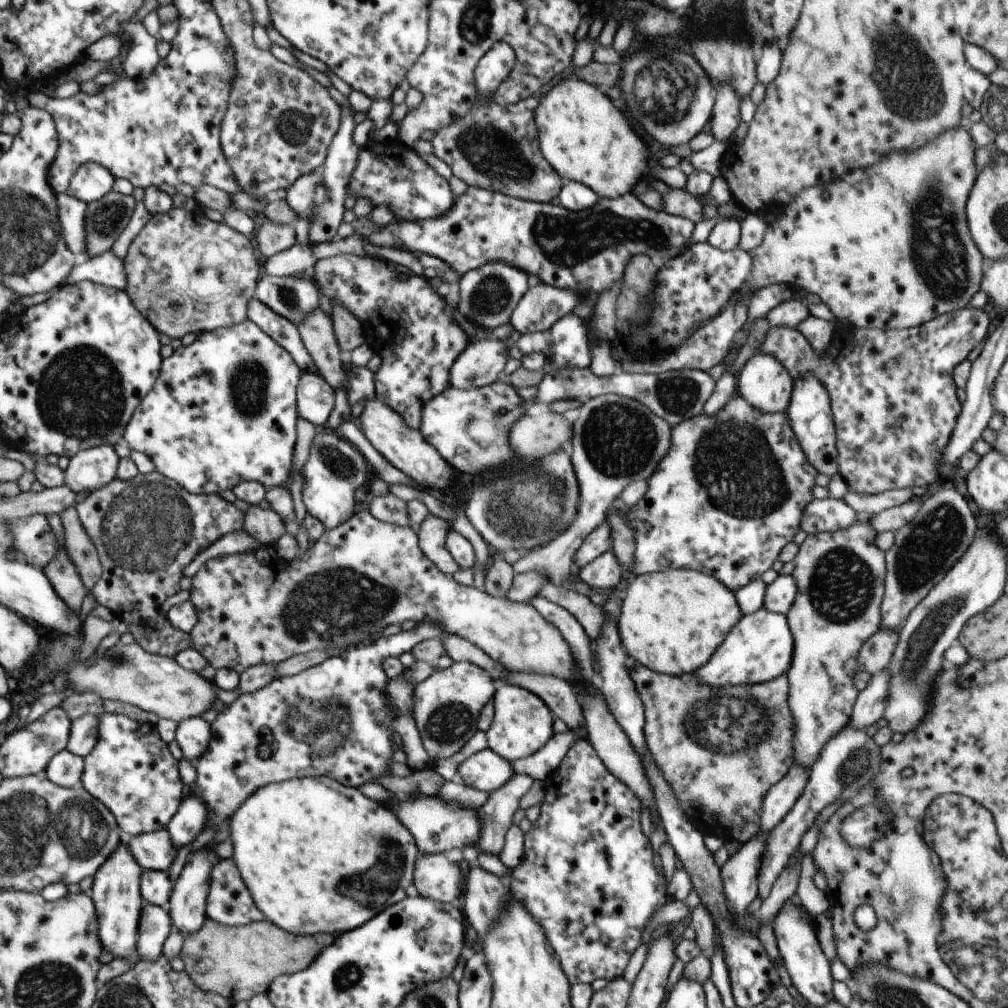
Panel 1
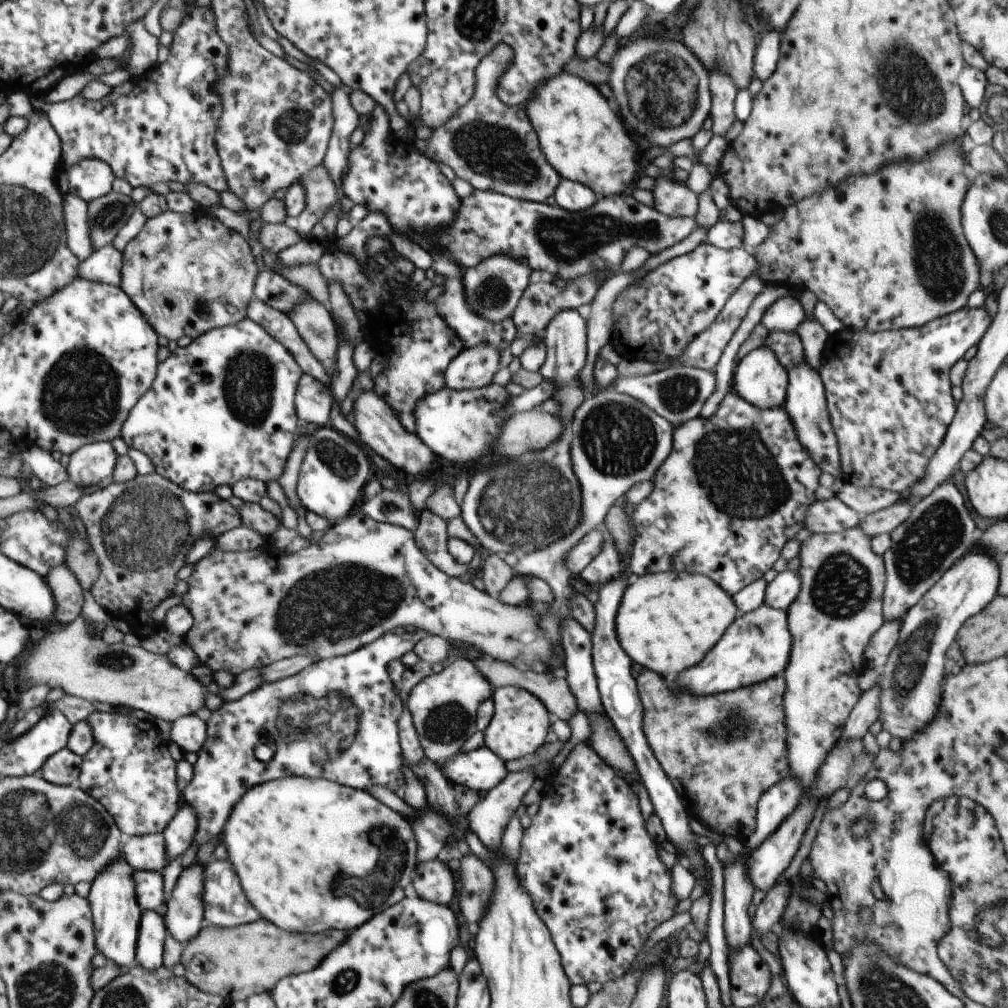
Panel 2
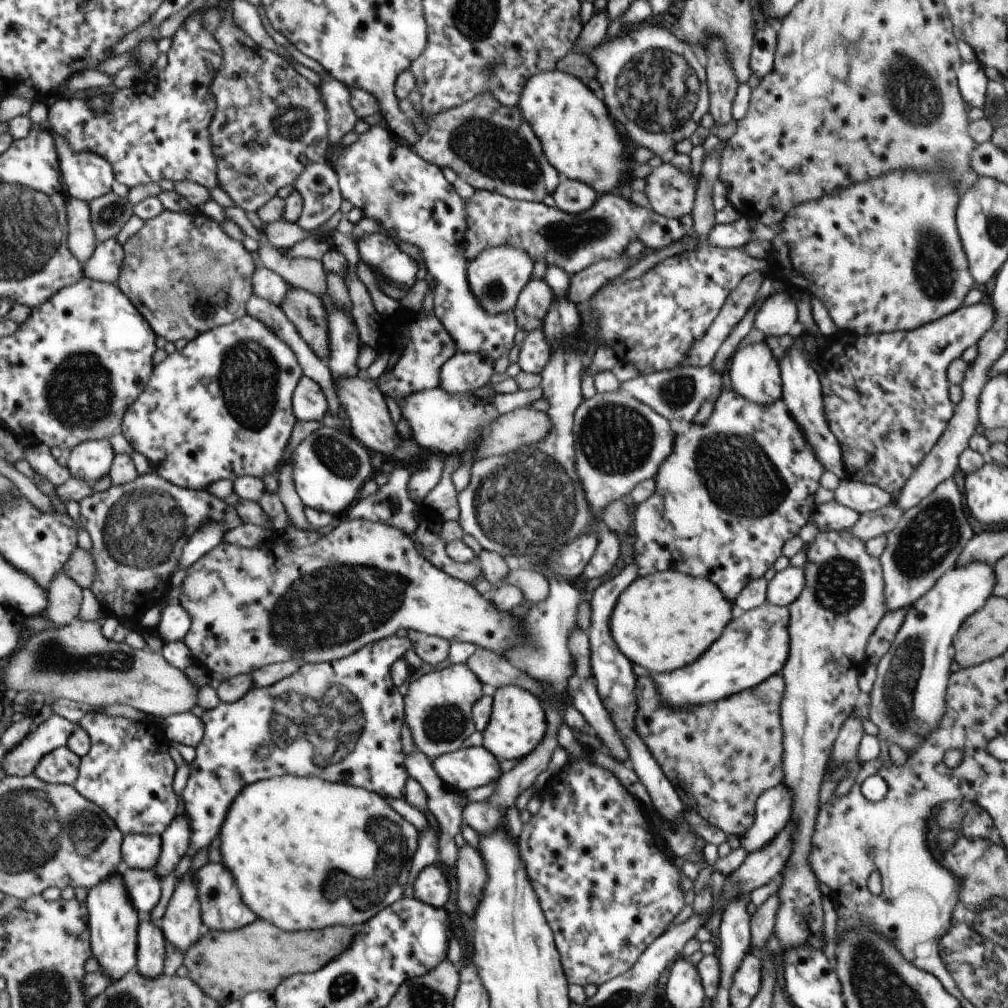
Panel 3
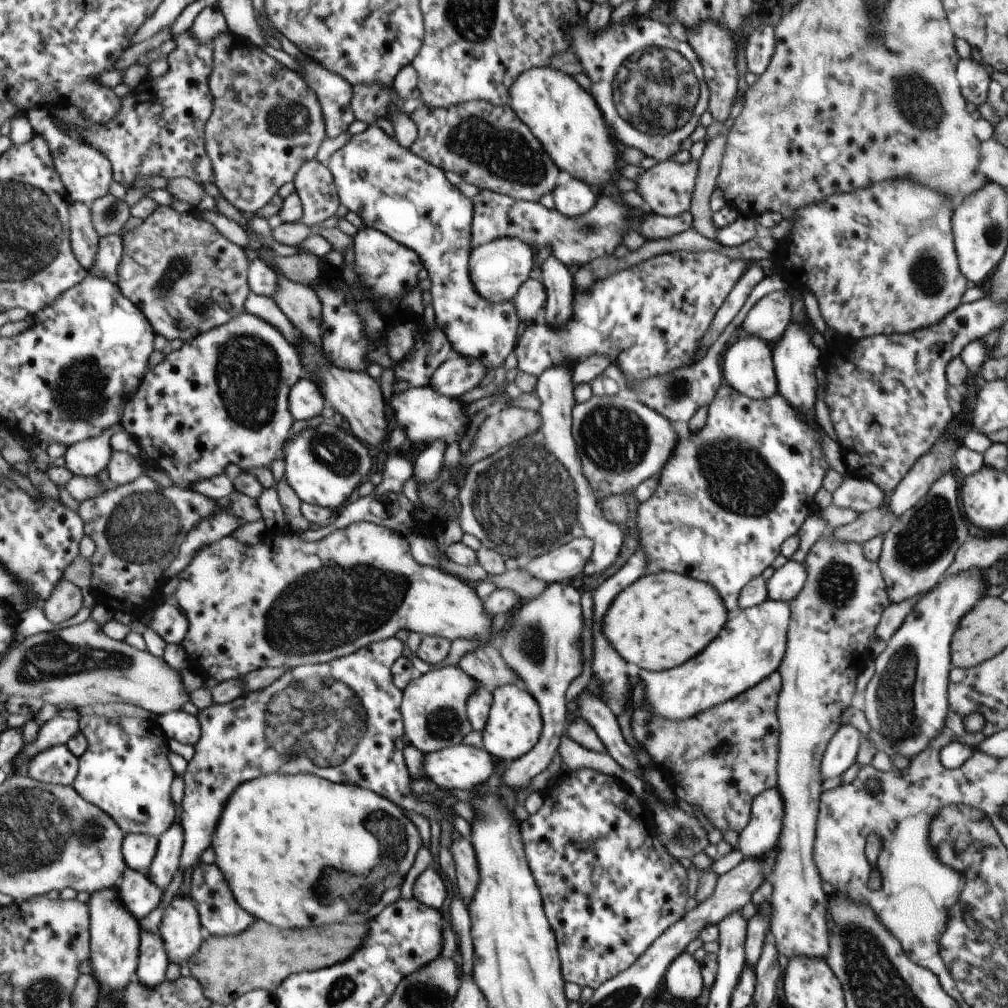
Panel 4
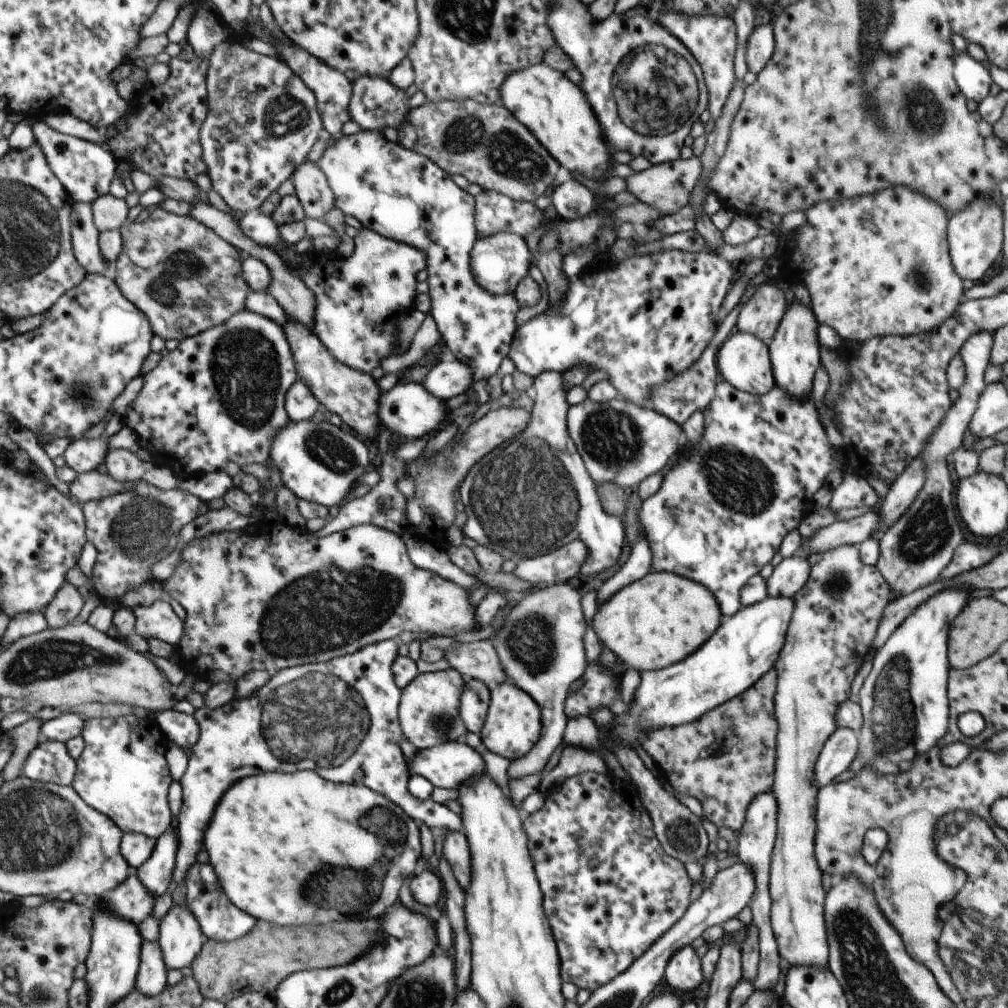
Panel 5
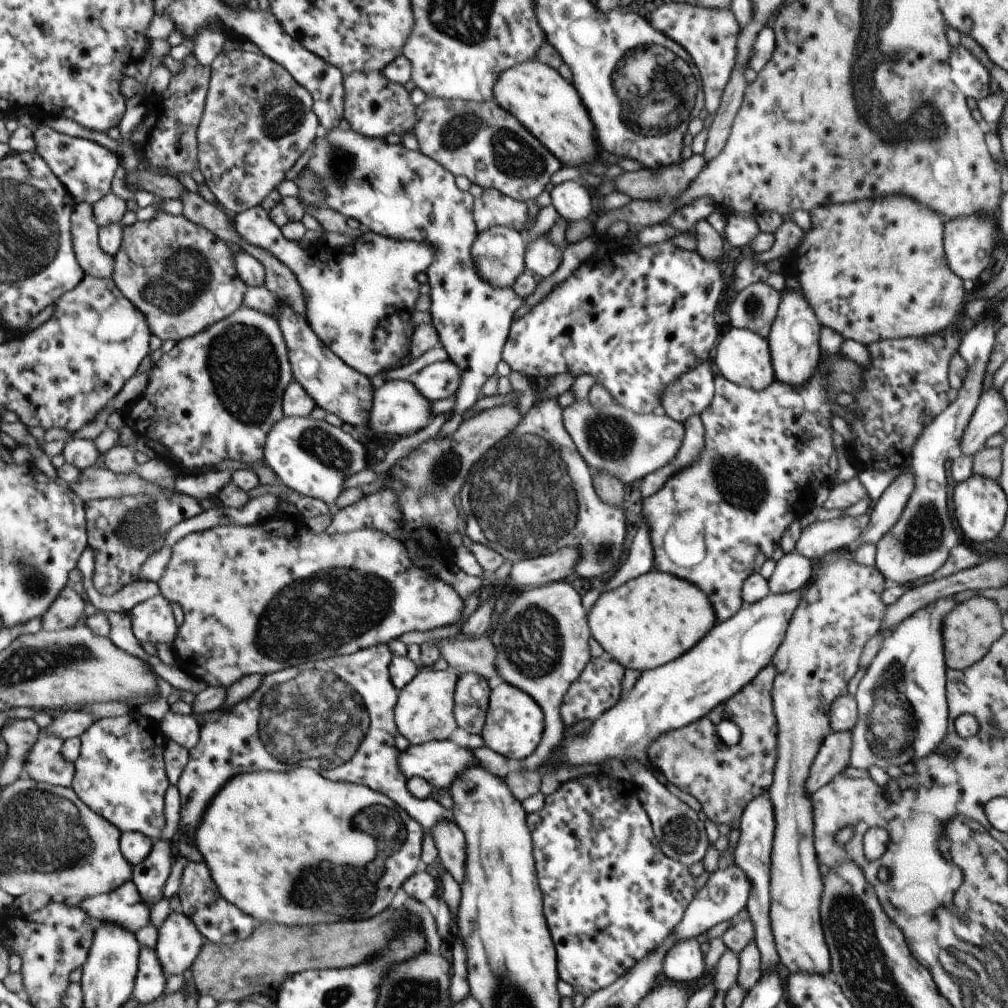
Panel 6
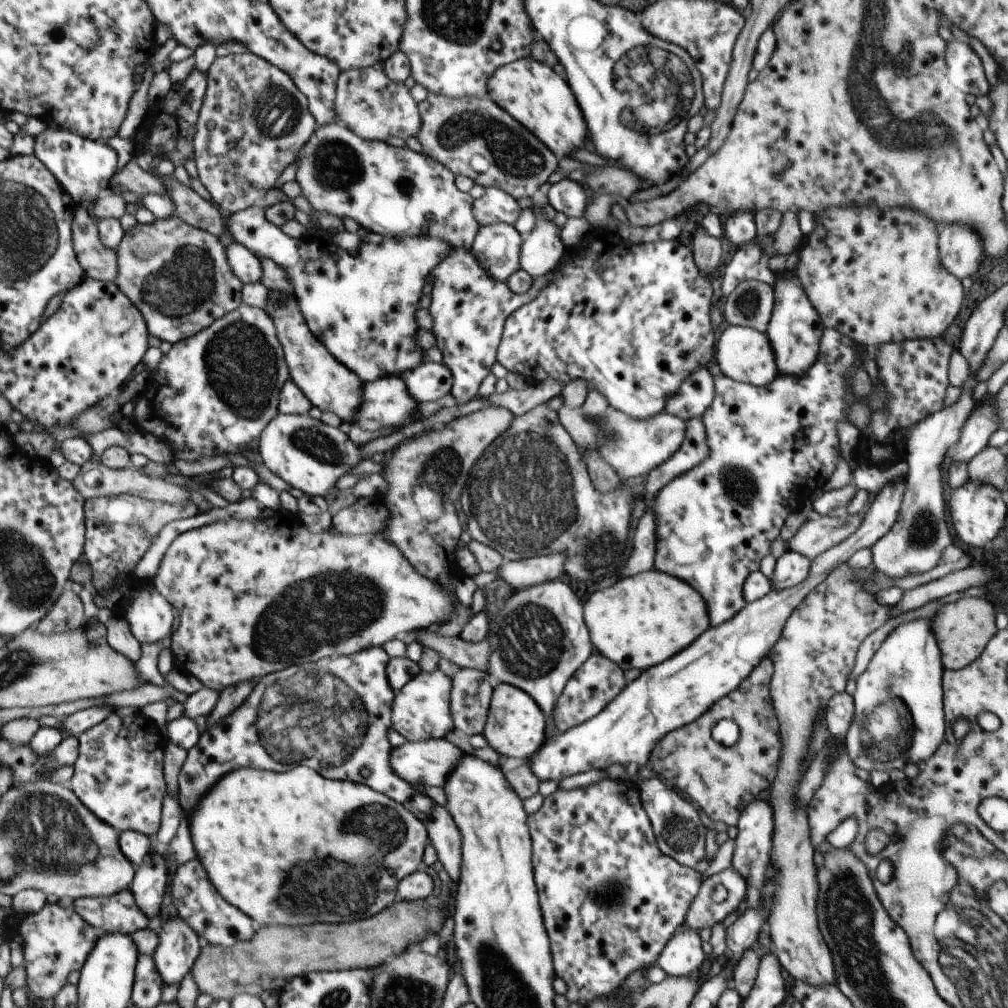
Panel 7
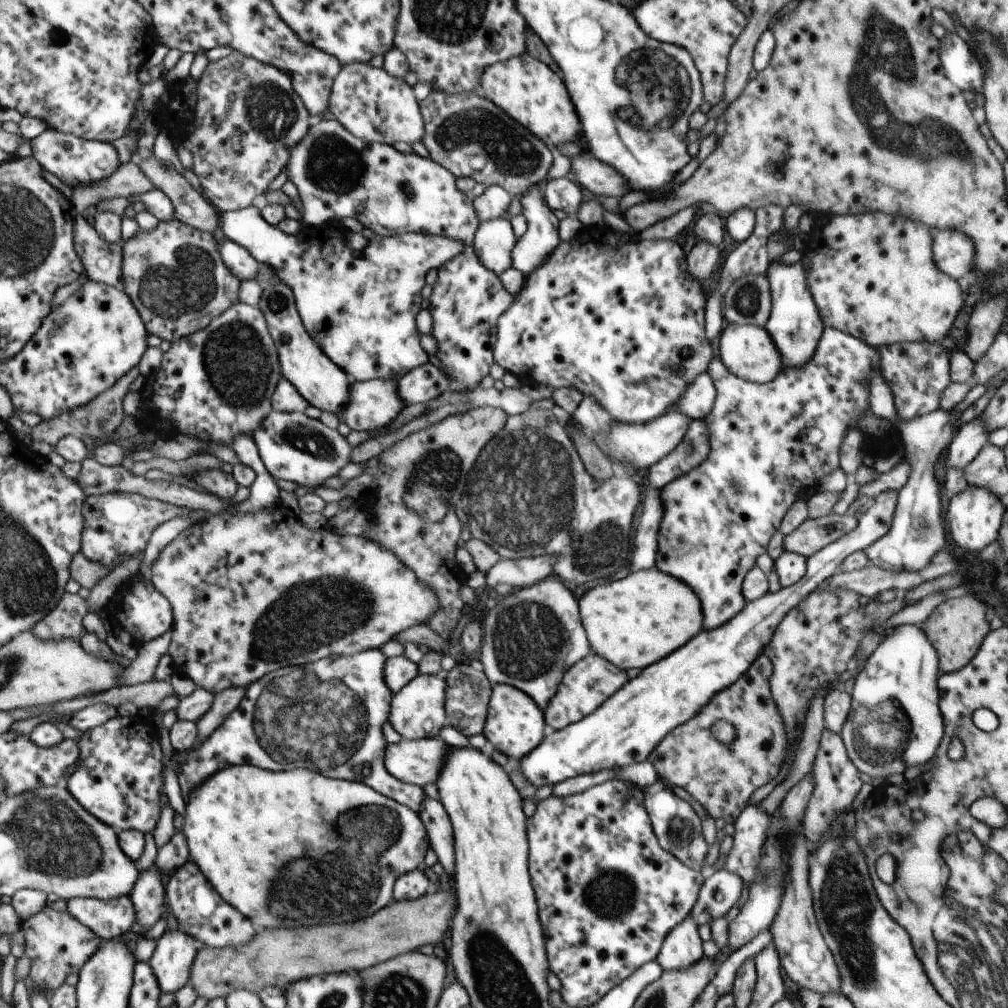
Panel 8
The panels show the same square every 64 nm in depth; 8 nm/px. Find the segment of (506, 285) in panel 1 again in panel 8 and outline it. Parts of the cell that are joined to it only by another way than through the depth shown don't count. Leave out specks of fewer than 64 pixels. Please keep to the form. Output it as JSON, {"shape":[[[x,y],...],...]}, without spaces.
{"shape":[[[495,218],[481,222],[473,247],[479,261],[494,274],[501,275],[512,267],[513,248],[517,240],[508,219]]]}

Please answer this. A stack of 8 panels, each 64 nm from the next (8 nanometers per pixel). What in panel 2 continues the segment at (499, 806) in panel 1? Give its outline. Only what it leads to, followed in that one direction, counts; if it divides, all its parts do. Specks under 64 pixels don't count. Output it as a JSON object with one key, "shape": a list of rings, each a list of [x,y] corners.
{"shape":[[[530,771],[509,772],[509,775],[493,789],[490,789],[481,802],[467,814],[466,820],[469,822],[469,828],[474,831],[482,844],[492,851],[501,847],[501,840],[512,816],[515,815],[516,809],[522,803],[522,797],[536,779],[535,774]]]}

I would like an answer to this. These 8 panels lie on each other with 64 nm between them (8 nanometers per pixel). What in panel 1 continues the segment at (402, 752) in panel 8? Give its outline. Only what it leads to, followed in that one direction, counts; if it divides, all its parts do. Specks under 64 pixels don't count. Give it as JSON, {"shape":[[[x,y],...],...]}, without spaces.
{"shape":[[[486,748],[467,758],[457,769],[469,787],[492,792],[503,787],[515,774],[512,763]]]}

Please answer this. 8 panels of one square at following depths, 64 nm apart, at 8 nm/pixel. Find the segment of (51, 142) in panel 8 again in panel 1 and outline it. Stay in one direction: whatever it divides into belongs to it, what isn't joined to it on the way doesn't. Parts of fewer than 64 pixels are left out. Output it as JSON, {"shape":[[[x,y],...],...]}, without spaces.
{"shape":[[[86,163],[74,173],[67,193],[89,204],[108,195],[112,191],[115,178],[113,173],[102,165]]]}

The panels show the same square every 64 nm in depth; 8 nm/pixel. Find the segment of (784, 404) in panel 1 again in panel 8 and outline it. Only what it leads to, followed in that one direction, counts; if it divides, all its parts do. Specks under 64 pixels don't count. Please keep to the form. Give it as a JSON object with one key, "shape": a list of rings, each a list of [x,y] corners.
{"shape":[[[725,324],[715,341],[715,351],[730,374],[756,384],[774,380],[774,377],[784,368],[779,350],[765,327]]]}

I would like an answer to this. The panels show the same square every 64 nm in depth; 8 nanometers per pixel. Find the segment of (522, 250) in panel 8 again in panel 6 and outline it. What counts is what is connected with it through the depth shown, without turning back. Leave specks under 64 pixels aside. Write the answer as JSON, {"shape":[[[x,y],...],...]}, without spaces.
{"shape":[[[548,232],[544,233],[534,241],[528,242],[524,254],[526,270],[542,278],[552,276],[563,262],[562,247],[553,244],[548,235]]]}

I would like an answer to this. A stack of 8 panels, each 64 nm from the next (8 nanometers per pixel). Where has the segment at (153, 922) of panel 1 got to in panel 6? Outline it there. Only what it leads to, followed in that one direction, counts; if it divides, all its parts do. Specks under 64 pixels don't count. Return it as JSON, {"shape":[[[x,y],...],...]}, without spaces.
{"shape":[[[142,948],[141,968],[138,968],[137,987],[134,988],[134,1000],[140,1004],[150,1004],[164,993],[167,978],[162,972],[160,960],[152,948]]]}

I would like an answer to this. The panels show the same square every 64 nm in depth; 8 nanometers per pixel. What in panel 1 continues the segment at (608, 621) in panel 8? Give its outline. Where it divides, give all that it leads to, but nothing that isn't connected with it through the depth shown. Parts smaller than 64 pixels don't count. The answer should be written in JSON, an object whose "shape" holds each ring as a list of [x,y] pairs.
{"shape":[[[666,569],[662,572],[634,575],[626,587],[626,598],[617,619],[621,645],[631,662],[647,666],[654,672],[680,677],[693,674],[705,665],[724,642],[730,629],[744,616],[736,595],[714,576],[697,570]]]}

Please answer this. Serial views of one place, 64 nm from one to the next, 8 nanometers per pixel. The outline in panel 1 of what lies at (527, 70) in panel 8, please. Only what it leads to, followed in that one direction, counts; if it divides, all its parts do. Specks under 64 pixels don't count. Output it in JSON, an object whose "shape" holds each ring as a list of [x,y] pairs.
{"shape":[[[564,76],[550,92],[540,98],[535,110],[540,152],[550,166],[564,179],[576,181],[590,187],[599,198],[615,199],[634,192],[635,186],[644,178],[648,163],[654,161],[654,155],[642,138],[630,130],[628,120],[622,112],[612,105],[605,92],[599,87],[588,84],[574,76]]]}

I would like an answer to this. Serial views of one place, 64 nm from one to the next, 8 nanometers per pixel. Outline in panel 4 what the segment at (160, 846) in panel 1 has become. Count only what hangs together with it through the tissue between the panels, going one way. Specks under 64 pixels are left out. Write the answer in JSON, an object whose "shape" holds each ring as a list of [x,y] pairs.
{"shape":[[[125,833],[122,853],[130,868],[144,873],[153,864],[158,848],[160,840],[157,837],[142,833]]]}

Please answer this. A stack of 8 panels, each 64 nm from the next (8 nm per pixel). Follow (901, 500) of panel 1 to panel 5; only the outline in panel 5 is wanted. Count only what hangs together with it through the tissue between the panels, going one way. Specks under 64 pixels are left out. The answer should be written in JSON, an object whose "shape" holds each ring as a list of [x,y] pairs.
{"shape":[[[844,474],[842,483],[832,490],[829,508],[833,511],[876,509],[881,500],[882,498],[864,477]]]}

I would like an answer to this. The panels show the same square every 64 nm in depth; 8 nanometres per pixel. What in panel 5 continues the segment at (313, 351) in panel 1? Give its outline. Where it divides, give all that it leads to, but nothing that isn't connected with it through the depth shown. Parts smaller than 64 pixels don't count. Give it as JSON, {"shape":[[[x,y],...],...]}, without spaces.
{"shape":[[[196,200],[192,205],[193,208],[190,211],[190,216],[192,218],[202,221],[202,224],[208,225],[211,229],[214,229],[214,232],[217,232],[222,238],[229,241],[229,243],[233,244],[236,248],[241,248],[244,252],[248,252],[251,257],[264,262],[269,268],[272,277],[268,292],[284,309],[284,312],[289,319],[302,323],[306,328],[309,328],[313,332],[315,325],[315,310],[317,307],[315,294],[306,286],[306,284],[304,284],[302,279],[291,274],[290,268],[284,264],[281,256],[272,249],[261,247],[247,234],[244,234],[244,231],[240,228],[239,222],[234,220],[230,213],[222,212],[210,203],[202,203],[200,200]]]}

